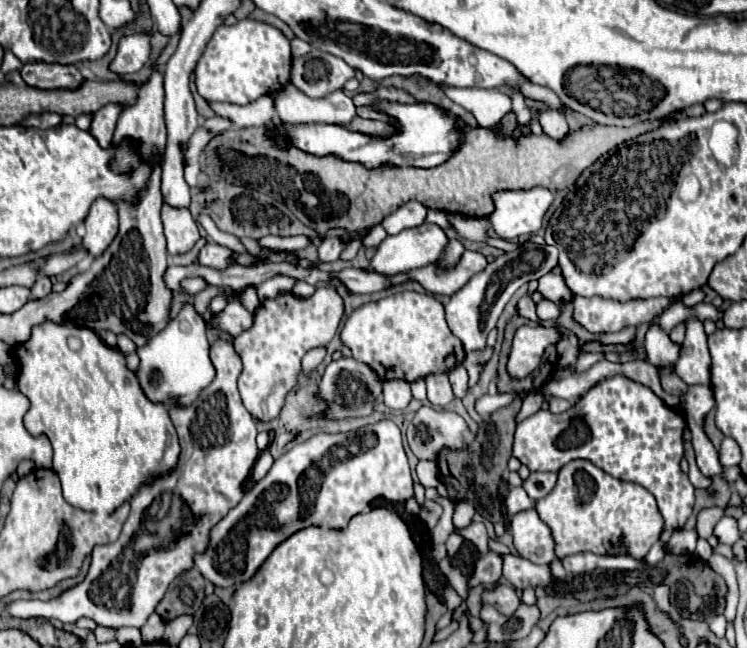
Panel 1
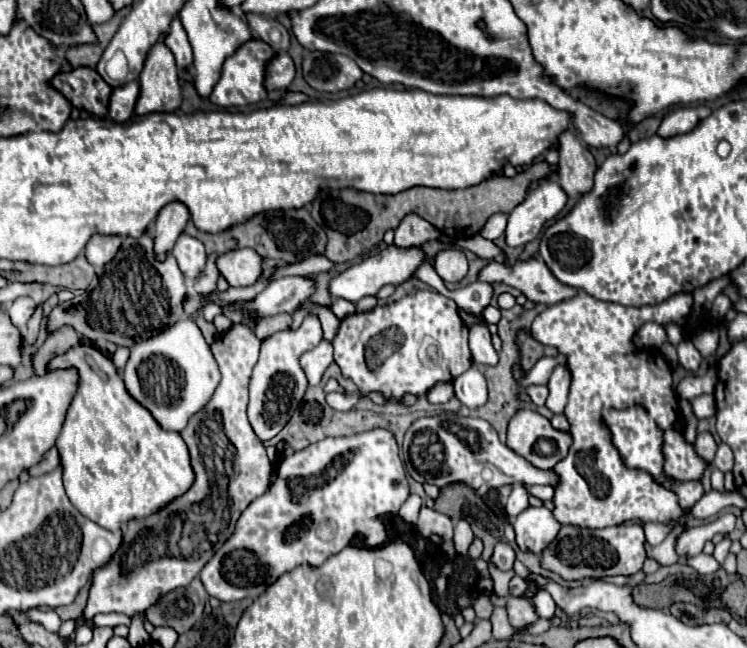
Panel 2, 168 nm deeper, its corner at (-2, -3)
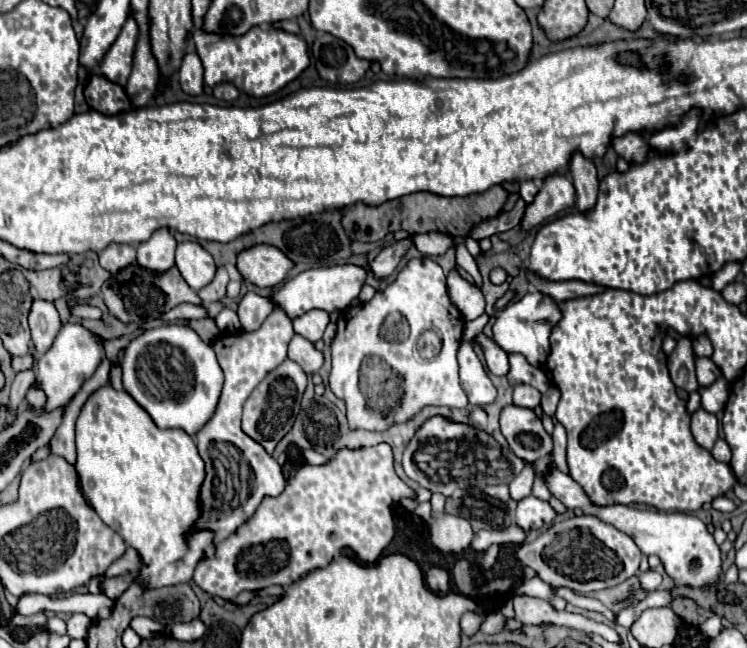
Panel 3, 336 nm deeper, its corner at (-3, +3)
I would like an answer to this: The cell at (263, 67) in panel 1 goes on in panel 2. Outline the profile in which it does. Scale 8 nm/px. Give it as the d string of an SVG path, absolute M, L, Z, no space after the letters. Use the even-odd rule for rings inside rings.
M253 36L251 40L243 42L235 54L231 54L221 68L221 78L213 88L211 94L211 102L223 108L229 106L247 106L247 104L255 104L261 102L267 96L267 88L265 88L265 74L267 74L267 64L271 62L271 58L275 58L275 50L269 44L263 44L263 40L259 40L259 36Z

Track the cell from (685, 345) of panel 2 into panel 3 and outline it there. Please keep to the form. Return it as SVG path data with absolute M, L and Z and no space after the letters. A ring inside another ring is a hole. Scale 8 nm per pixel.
M696 358L696 376L700 388L706 388L712 386L722 376L722 372L710 358Z

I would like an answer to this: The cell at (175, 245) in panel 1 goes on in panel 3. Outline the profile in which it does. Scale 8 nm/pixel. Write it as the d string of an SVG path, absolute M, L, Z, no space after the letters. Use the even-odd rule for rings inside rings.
M182 242L176 248L176 268L192 290L208 286L216 274L214 258L198 242Z

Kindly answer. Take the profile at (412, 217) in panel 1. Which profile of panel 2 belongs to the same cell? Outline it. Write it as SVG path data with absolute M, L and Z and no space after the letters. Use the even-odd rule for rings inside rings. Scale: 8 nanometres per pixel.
M411 212L399 222L399 228L395 228L395 244L401 248L423 246L425 242L439 238L439 234L441 232L433 224L427 224L427 220Z

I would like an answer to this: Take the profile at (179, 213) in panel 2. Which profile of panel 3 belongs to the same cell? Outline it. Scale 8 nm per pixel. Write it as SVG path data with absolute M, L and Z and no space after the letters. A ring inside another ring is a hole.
M160 228L150 236L150 240L138 246L136 262L138 266L152 270L154 274L162 274L174 266L174 250L176 250L176 240L172 238L170 230Z

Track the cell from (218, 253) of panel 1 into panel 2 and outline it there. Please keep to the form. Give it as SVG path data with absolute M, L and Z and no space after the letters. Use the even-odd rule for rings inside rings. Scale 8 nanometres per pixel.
M251 248L225 252L217 258L217 268L229 286L251 286L261 274L261 256Z

